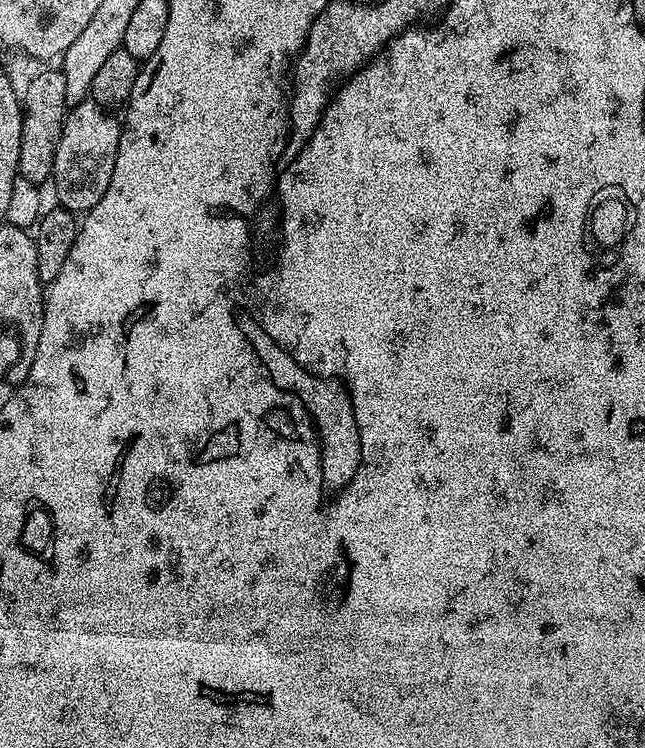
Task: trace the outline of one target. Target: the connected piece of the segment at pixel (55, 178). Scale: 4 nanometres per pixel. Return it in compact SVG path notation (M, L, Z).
M90 98L69 107L62 126L62 138L58 138L58 150L54 154L51 187L56 187L55 203L75 214L87 214L106 194L106 186L110 186L110 178L114 174L114 162L118 158L118 142L120 141L121 121L116 120L109 109L98 106Z

